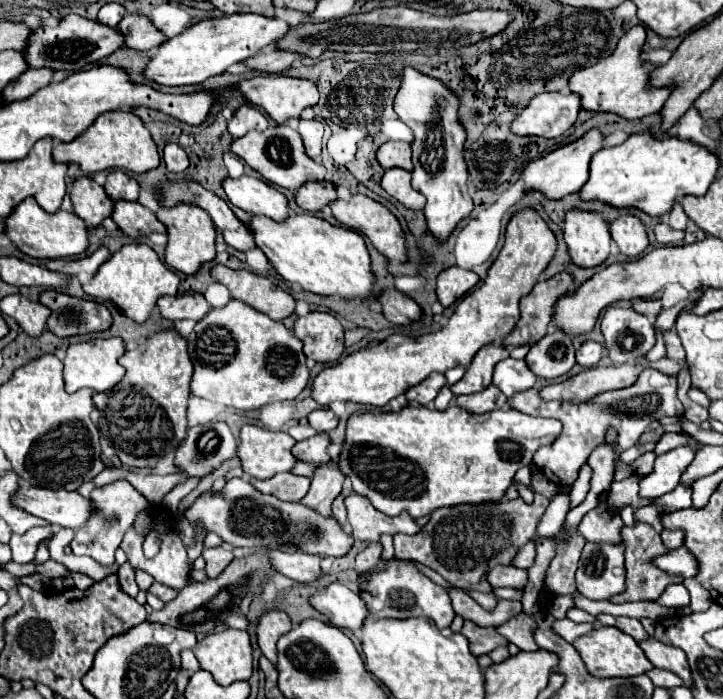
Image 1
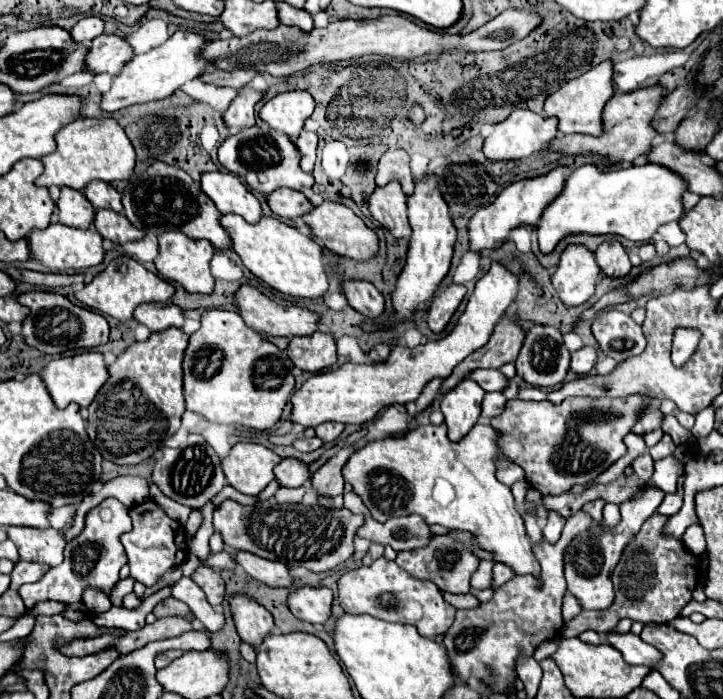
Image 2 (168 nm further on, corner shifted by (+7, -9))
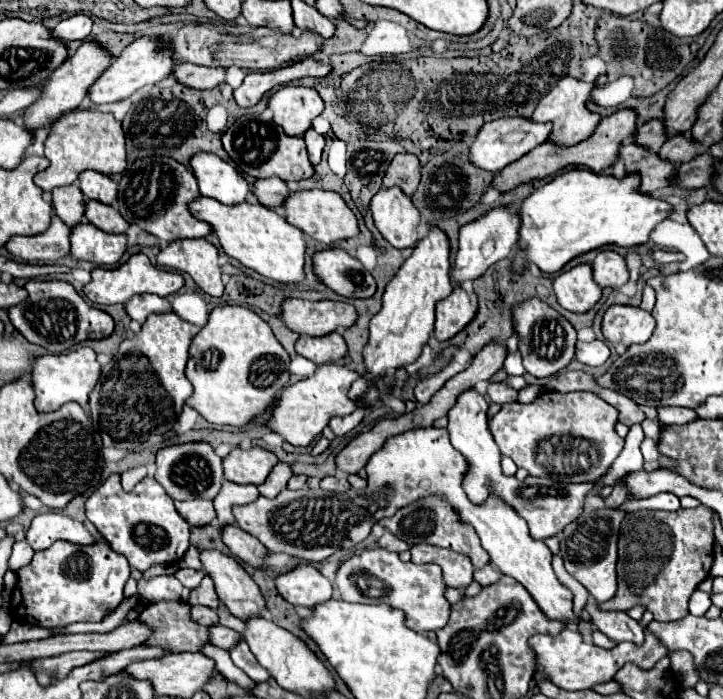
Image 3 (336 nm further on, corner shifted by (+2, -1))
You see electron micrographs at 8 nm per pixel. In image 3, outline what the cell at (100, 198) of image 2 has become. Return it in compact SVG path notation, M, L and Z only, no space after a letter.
M86 170L80 176L80 190L86 198L90 200L100 200L104 204L114 204L116 196L118 196L118 184L100 172L92 172Z

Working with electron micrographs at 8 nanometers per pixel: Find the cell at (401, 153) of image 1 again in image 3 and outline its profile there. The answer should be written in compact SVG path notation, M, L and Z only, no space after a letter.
M404 152L404 154L396 154L394 160L390 162L390 168L386 170L384 176L384 186L400 186L402 192L406 192L408 196L412 196L418 188L418 180L422 178L420 174L420 160L416 158L416 154Z

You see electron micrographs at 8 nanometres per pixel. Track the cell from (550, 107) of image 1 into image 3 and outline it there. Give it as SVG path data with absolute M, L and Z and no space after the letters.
M524 116L498 118L498 120L492 120L492 122L486 122L480 128L474 144L470 146L470 160L478 168L484 168L484 170L490 170L490 172L498 172L504 166L520 160L528 150L532 150L538 144L546 142L548 140L548 132L550 132L550 124L534 122L530 118L524 118Z

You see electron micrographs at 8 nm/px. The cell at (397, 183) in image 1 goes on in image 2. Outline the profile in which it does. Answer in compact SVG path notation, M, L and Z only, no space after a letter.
M389 182L383 188L377 188L369 198L371 216L387 228L395 240L409 240L411 226L407 220L407 198L401 192L401 184Z

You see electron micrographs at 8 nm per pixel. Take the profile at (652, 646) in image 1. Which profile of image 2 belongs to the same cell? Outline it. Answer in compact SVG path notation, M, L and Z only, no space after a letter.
M611 630L607 634L607 642L623 654L627 664L643 664L643 666L653 668L653 664L657 664L657 660L661 658L661 654L657 654L657 648L653 648L647 642L643 642L633 632L619 634L619 632Z

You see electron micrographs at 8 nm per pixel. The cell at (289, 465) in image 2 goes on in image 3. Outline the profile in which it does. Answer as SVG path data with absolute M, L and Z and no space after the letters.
M278 462L278 464L272 468L270 476L258 486L258 490L260 490L262 496L274 498L274 496L278 496L278 494L286 488L286 484L288 484L288 480L290 480L292 476L294 476L292 466L286 464L286 462Z

